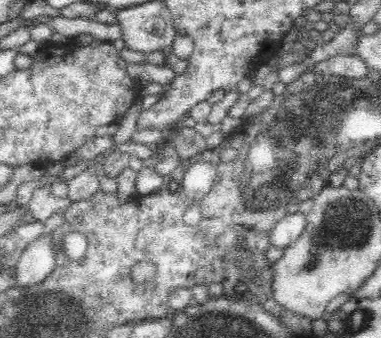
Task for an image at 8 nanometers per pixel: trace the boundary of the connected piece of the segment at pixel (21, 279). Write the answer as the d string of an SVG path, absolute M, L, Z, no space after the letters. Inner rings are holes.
M43 232L21 253L16 266L16 286L30 288L41 283L54 269L55 261L53 239Z

